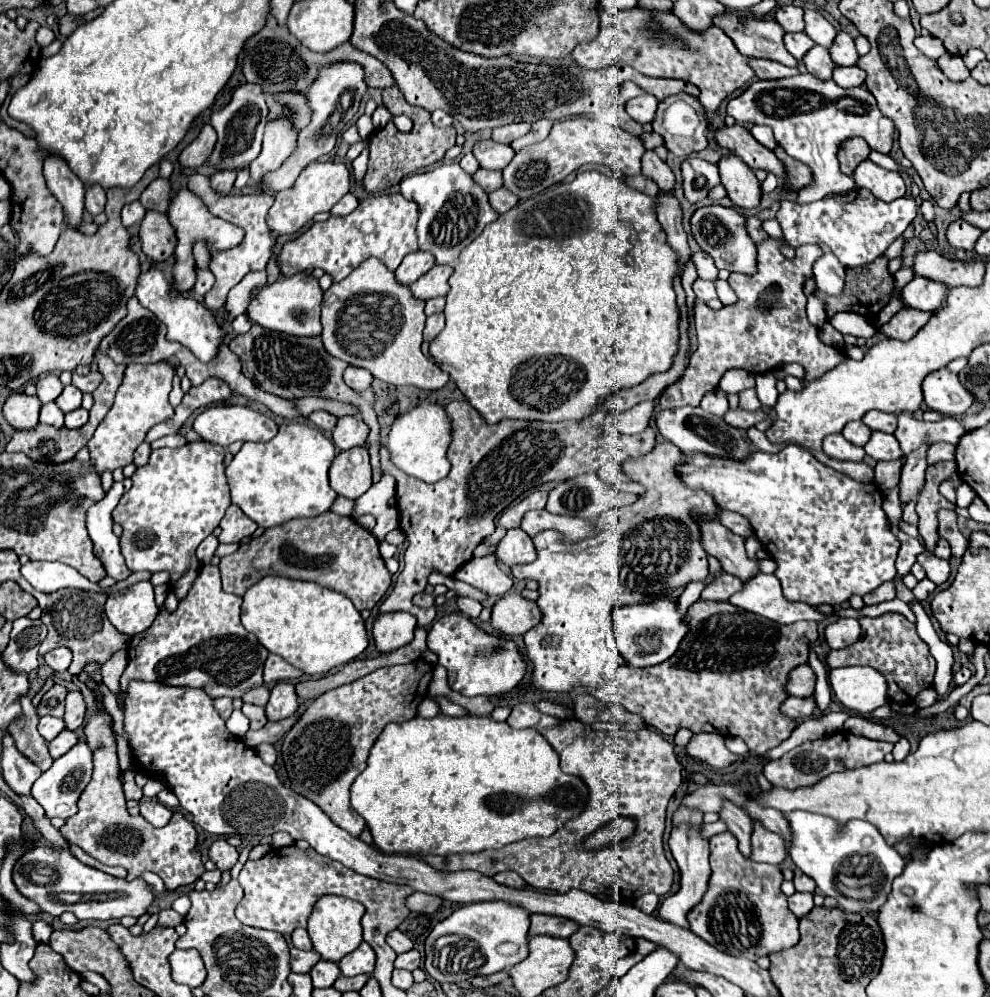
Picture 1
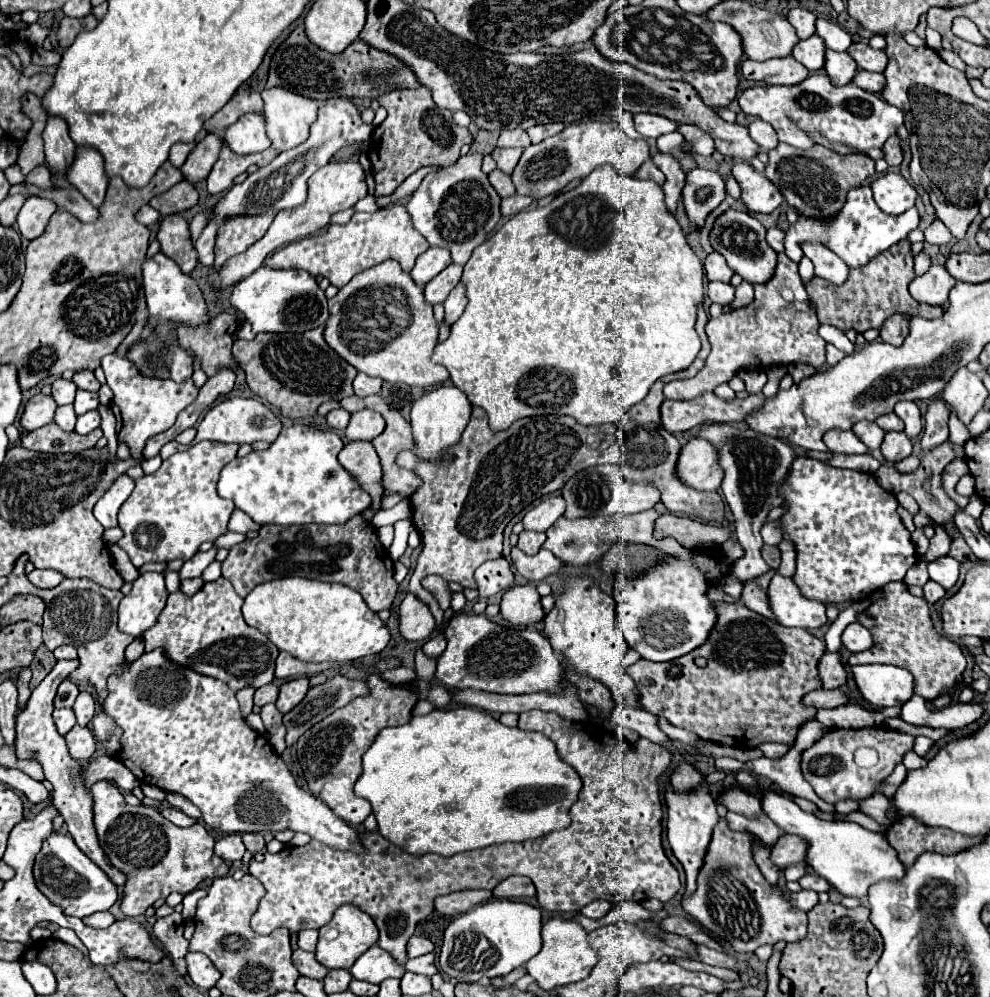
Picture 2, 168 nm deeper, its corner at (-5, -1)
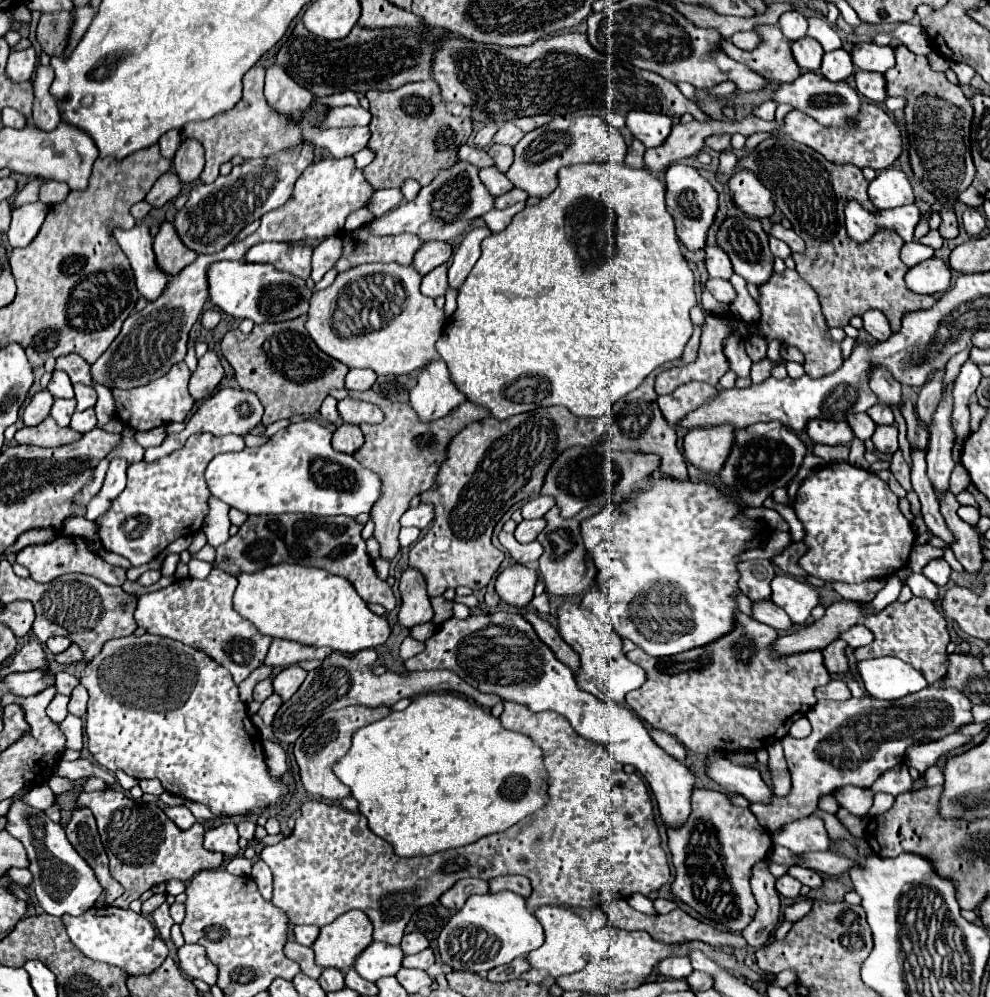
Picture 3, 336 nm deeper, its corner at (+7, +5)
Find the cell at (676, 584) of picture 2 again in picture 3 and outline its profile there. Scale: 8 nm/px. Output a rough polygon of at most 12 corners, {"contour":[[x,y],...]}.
{"contour":[[650,474],[582,522],[588,610],[656,658],[728,634],[754,520]]}

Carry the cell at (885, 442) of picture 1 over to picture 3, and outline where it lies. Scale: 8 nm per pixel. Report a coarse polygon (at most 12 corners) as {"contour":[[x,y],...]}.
{"contour":[[878,426],[872,442],[878,452],[898,450],[898,428]]}

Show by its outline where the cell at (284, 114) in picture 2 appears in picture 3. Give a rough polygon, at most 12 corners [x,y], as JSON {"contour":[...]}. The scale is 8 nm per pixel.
{"contour":[[282,66],[266,70],[264,96],[282,116],[308,110],[312,94]]}

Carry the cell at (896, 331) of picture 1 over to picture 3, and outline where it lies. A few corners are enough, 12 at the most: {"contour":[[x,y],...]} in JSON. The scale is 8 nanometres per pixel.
{"contour":[[880,310],[862,316],[864,330],[874,340],[888,340],[890,322]]}

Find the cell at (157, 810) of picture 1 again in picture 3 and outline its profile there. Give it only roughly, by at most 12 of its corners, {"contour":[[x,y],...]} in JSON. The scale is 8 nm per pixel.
{"contour":[[186,806],[164,808],[164,814],[178,824],[190,828],[196,818]]}

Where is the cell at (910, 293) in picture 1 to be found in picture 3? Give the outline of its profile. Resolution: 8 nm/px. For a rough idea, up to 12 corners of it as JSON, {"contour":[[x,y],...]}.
{"contour":[[938,258],[912,266],[906,286],[938,296],[950,288],[950,266]]}

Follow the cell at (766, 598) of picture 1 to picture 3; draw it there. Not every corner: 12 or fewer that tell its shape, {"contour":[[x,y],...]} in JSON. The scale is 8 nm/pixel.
{"contour":[[788,574],[772,580],[772,602],[794,624],[818,604],[818,592]]}

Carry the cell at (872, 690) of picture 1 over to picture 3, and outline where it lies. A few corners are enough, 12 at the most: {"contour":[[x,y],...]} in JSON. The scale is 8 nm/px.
{"contour":[[898,658],[862,660],[866,692],[898,700],[928,686]]}

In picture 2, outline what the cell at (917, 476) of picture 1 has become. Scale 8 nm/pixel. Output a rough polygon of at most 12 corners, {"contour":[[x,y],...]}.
{"contour":[[934,398],[924,416],[922,450],[948,440],[950,408]]}

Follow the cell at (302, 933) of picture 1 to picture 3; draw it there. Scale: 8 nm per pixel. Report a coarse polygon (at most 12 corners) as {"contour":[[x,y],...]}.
{"contour":[[294,926],[294,938],[302,946],[312,946],[318,926]]}

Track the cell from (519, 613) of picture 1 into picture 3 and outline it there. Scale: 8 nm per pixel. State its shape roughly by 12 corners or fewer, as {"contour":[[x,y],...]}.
{"contour":[[510,566],[494,586],[502,602],[524,608],[534,598],[536,570]]}

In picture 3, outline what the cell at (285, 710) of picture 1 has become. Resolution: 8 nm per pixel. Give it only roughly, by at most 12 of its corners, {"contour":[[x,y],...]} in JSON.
{"contour":[[284,668],[274,678],[274,692],[286,702],[300,688],[306,670]]}

